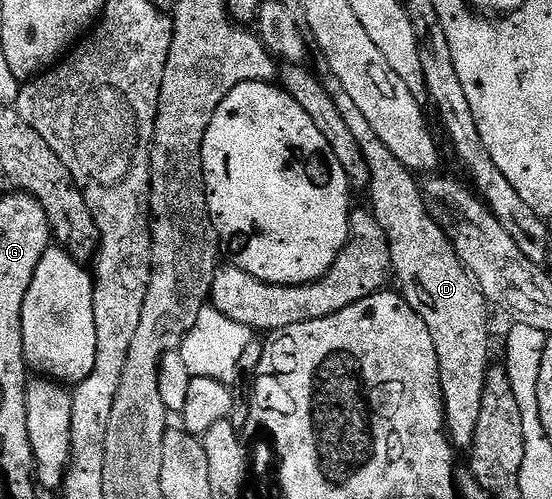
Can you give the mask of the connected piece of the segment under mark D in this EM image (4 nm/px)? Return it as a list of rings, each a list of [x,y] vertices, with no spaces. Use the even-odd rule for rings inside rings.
[[[318,60],[315,72],[325,82],[325,89],[335,99],[339,115],[347,123],[363,159],[369,168],[367,196],[373,200],[371,212],[389,241],[389,253],[393,257],[391,270],[398,281],[399,292],[407,303],[427,323],[431,339],[435,343],[437,371],[441,378],[441,398],[445,404],[445,427],[454,450],[472,450],[476,428],[479,427],[479,411],[483,407],[483,387],[491,364],[489,358],[489,309],[483,291],[459,259],[449,236],[430,217],[425,205],[422,186],[413,170],[391,153],[387,143],[379,139],[371,123],[367,123],[363,111],[355,105],[355,99],[347,95],[343,83],[330,72],[328,61]]]

